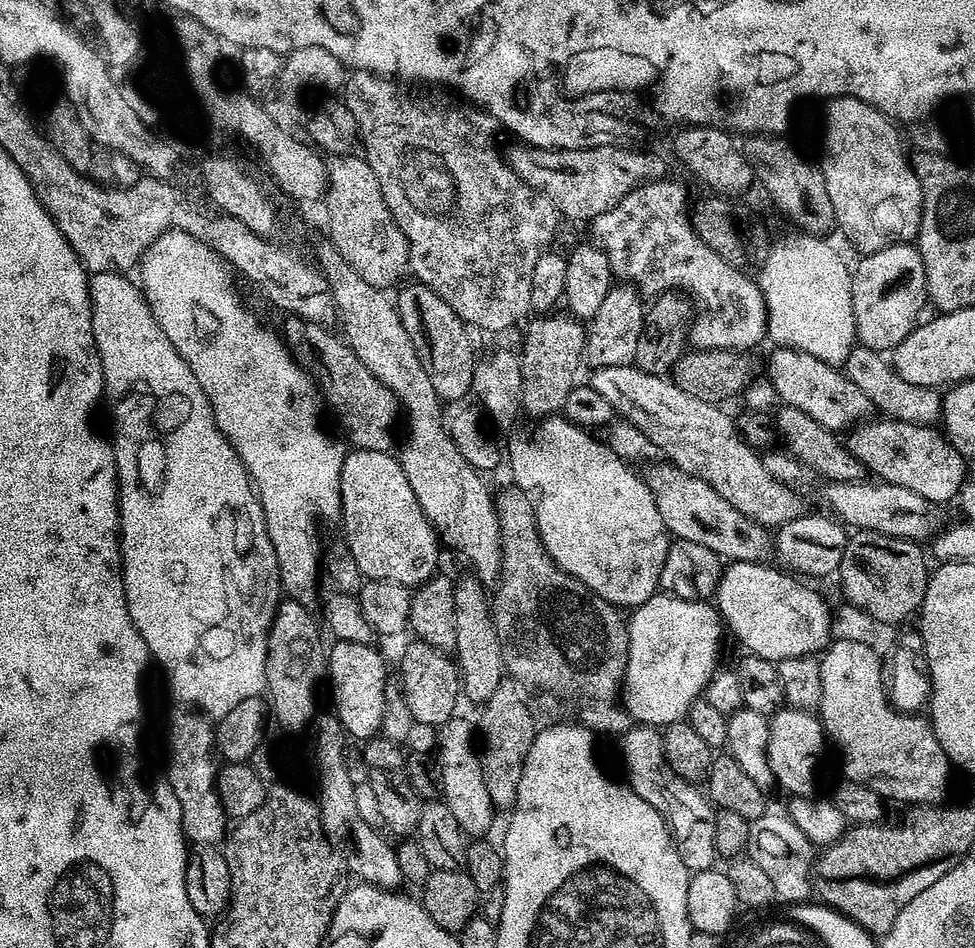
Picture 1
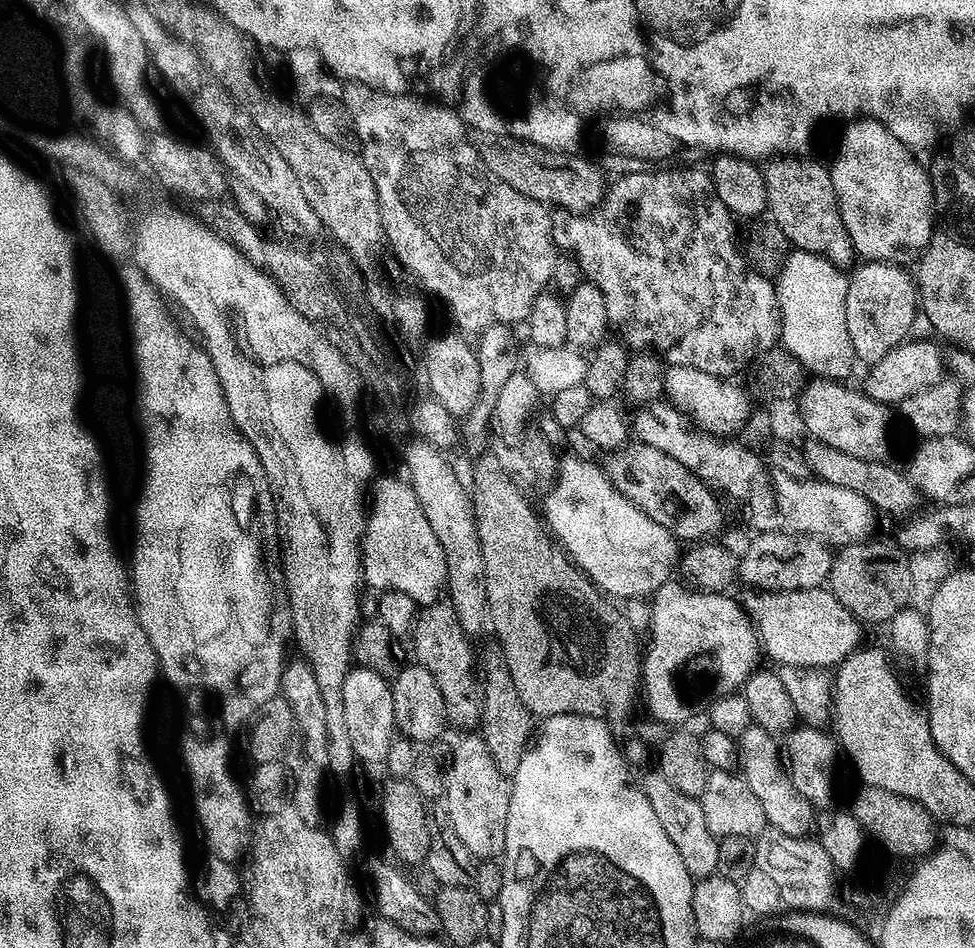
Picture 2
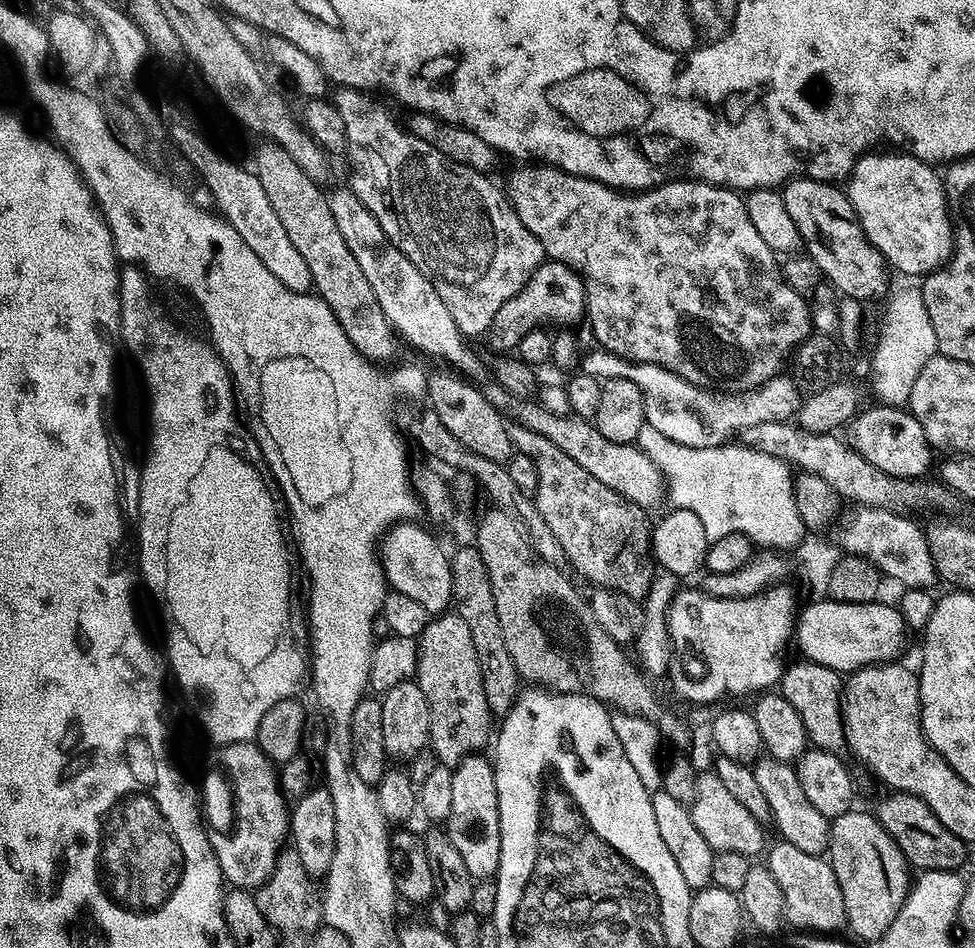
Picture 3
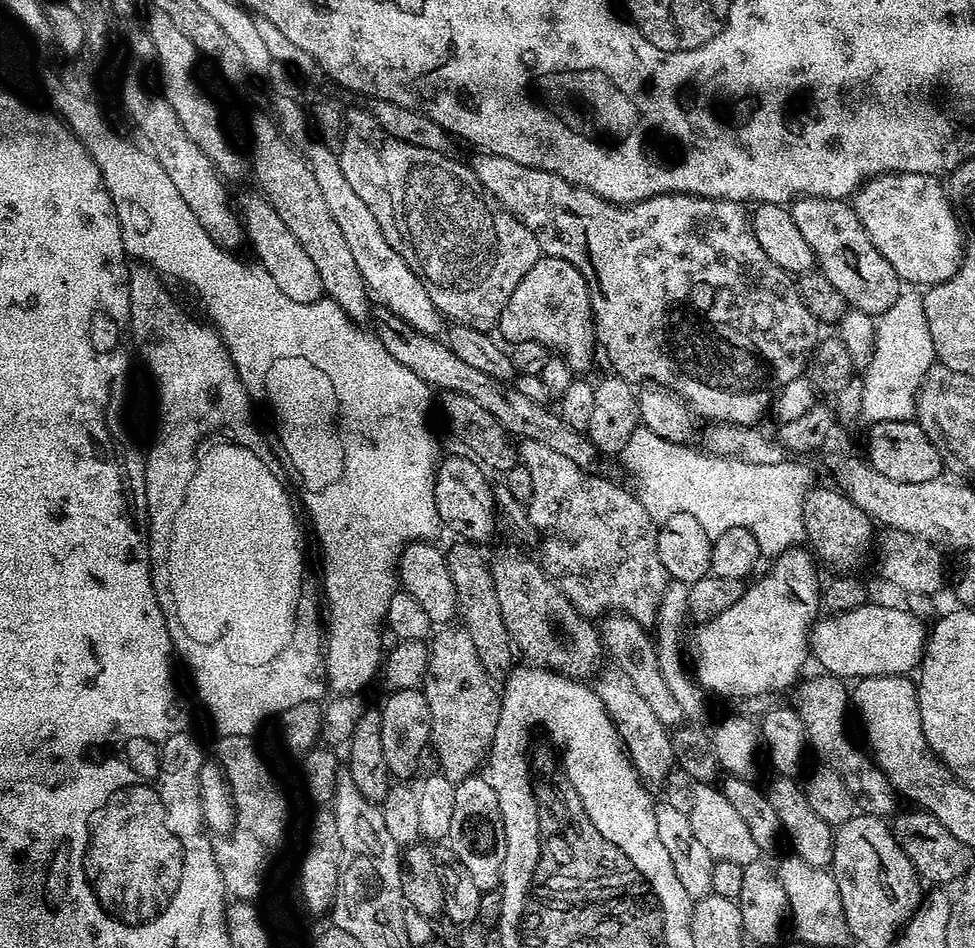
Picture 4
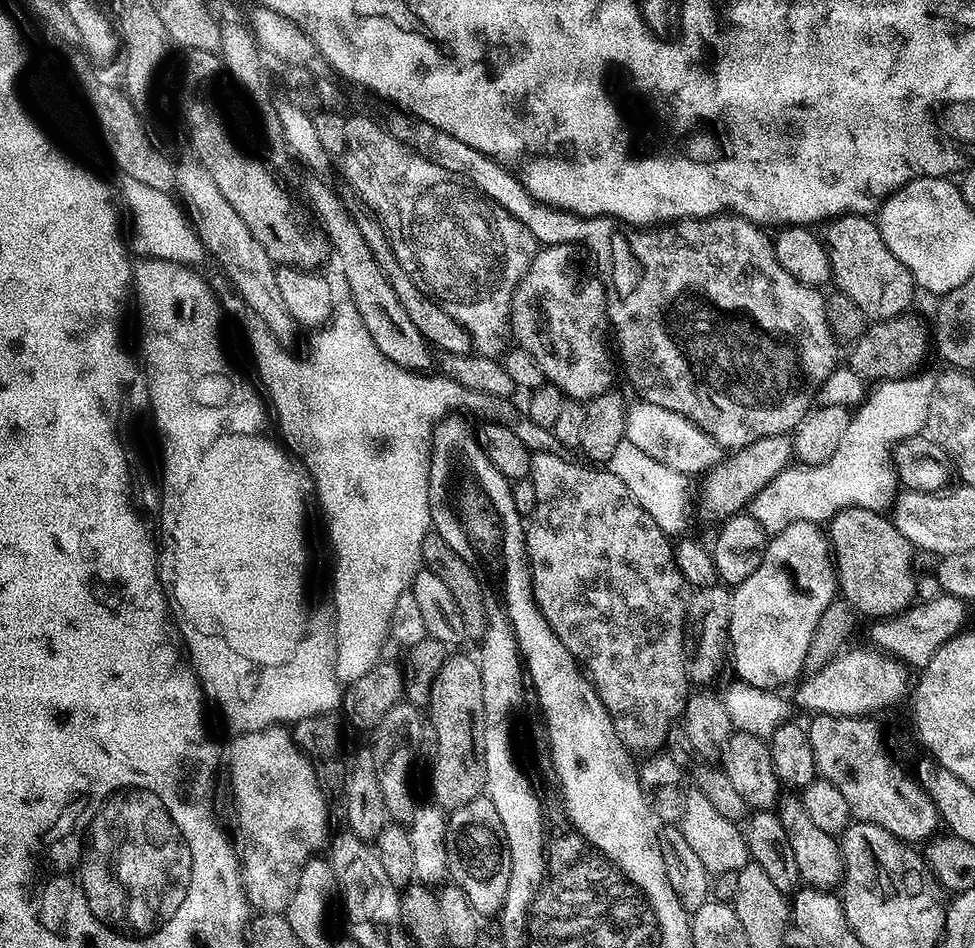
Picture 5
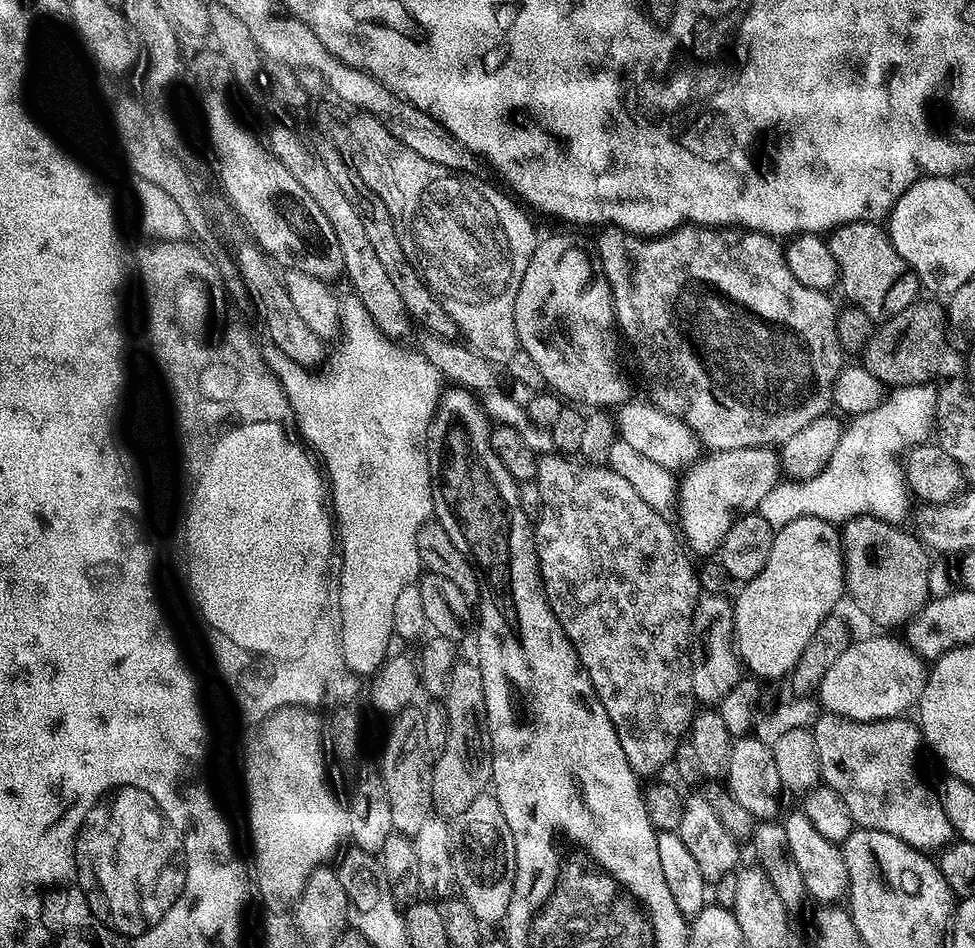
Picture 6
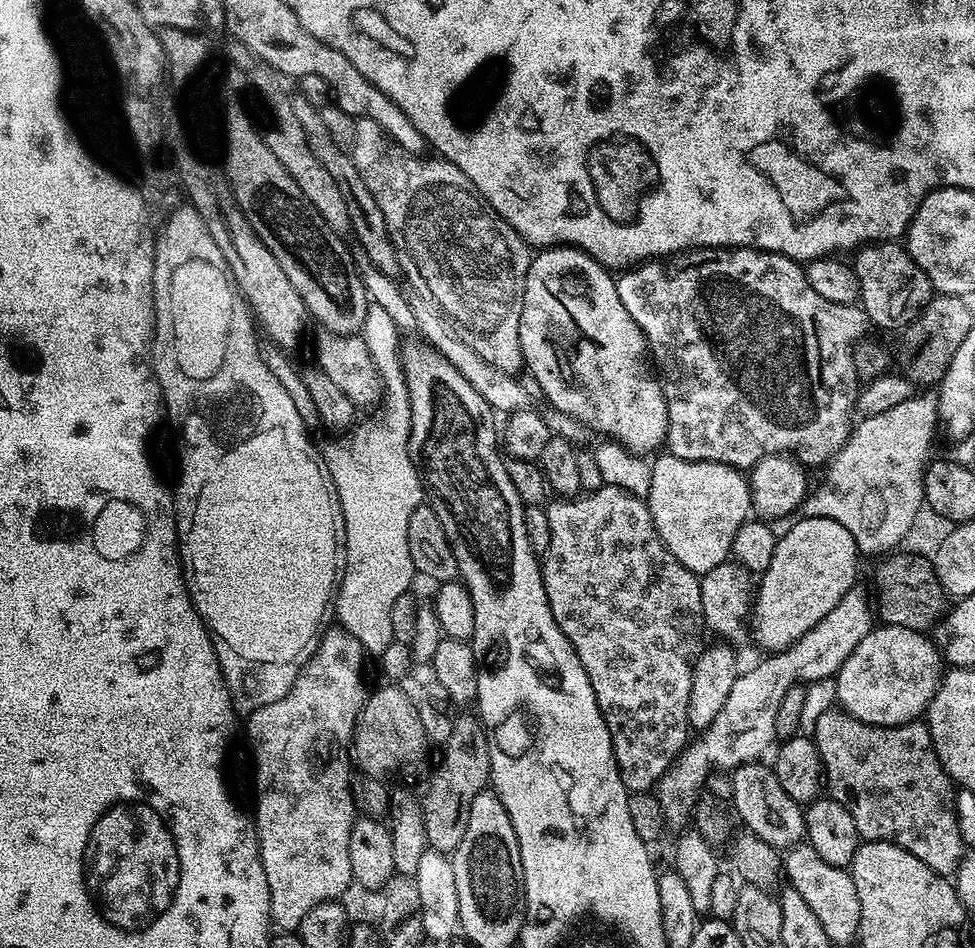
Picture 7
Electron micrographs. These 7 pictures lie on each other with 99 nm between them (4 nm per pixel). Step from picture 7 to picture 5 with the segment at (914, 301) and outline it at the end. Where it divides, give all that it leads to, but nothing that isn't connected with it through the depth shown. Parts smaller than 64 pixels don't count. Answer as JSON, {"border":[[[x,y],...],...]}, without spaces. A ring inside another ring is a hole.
{"border":[[[845,214],[837,216],[823,225],[822,239],[824,250],[832,267],[832,280],[837,284],[839,291],[848,295],[850,300],[862,310],[862,314],[872,322],[892,322],[912,304],[912,295],[918,292],[918,285],[912,275],[906,271],[899,262],[890,254],[890,250],[882,242],[880,230],[875,219],[864,214]]]}

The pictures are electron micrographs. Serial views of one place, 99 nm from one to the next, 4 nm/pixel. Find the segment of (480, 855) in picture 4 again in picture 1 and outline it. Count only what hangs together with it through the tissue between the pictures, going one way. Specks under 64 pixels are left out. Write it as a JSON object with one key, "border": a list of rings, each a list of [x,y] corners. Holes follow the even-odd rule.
{"border":[[[453,718],[445,722],[438,732],[438,779],[442,789],[442,799],[448,805],[450,814],[458,818],[458,826],[469,837],[480,838],[492,824],[494,805],[484,776],[481,753],[472,745],[474,724],[468,720]]]}

